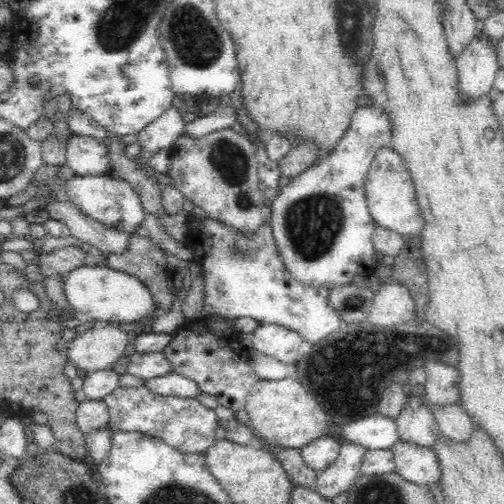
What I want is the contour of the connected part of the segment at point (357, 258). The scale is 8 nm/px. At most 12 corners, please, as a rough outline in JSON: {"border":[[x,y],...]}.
{"border":[[358,108],[336,146],[270,206],[284,267],[303,285],[376,270],[364,179],[391,144]]}

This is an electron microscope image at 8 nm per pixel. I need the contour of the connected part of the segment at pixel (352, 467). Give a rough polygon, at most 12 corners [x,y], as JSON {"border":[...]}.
{"border":[[341,439],[338,458],[313,489],[330,501],[361,475],[364,446]]}

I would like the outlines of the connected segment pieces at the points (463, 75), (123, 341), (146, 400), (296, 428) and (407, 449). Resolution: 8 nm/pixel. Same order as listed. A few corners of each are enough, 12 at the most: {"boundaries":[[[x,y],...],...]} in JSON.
{"boundaries":[[[482,31],[457,56],[463,100],[493,92],[501,66]],[[101,323],[78,333],[66,360],[87,373],[112,367],[127,329]],[[146,385],[103,398],[111,430],[183,454],[214,444],[219,418],[196,397]],[[290,376],[258,381],[244,408],[256,438],[302,449],[330,431]],[[400,438],[390,450],[399,476],[440,484],[434,450]]]}

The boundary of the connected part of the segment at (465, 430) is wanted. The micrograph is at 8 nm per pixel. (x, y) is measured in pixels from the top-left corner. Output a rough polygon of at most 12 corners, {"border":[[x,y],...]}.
{"border":[[460,402],[434,405],[442,435],[469,437],[474,424]]}

